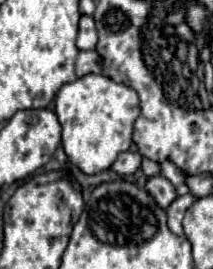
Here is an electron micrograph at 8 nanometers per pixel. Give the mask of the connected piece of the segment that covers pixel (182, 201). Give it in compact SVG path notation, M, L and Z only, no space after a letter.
M186 194L186 196L180 196L176 198L170 206L168 206L168 226L174 234L182 236L182 218L184 218L184 212L188 210L188 206L194 202L196 198L192 194Z

